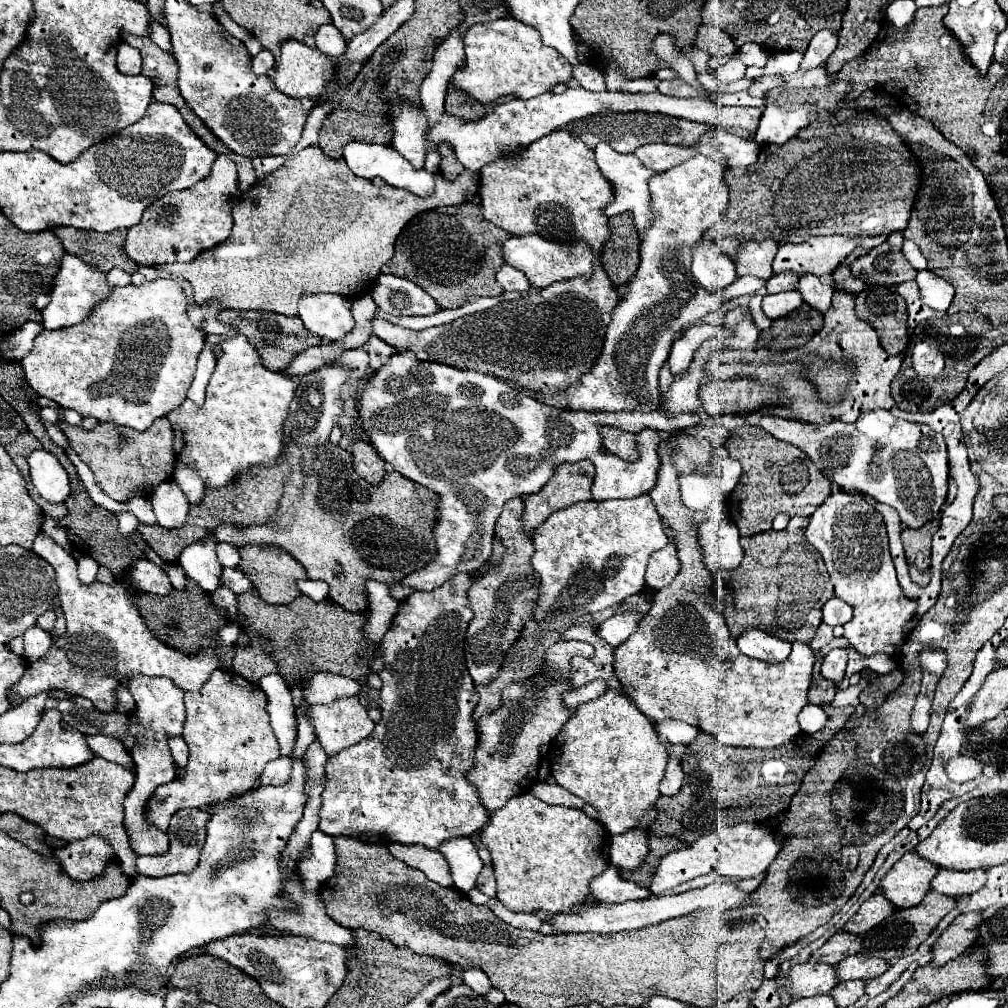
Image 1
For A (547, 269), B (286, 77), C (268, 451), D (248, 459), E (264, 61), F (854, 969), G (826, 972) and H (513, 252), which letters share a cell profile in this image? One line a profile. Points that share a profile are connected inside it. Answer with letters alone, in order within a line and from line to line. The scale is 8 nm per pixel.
A H
B
C D
E
F
G

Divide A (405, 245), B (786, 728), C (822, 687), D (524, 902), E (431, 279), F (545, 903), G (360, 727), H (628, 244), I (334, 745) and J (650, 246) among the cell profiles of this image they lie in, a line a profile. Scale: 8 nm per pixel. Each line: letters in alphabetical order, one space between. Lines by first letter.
A E
B
C
D F
G I
H
J

